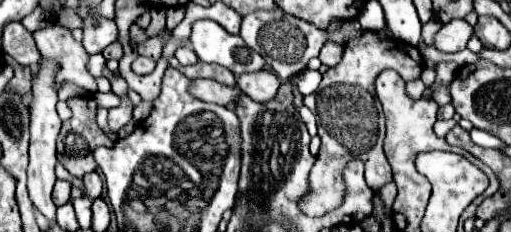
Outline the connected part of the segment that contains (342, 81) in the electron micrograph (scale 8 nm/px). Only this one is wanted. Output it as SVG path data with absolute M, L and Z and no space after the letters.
M362 31L360 37L350 39L344 45L344 55L342 61L328 69L322 75L322 81L318 85L318 89L310 95L304 97L304 105L316 115L318 119L318 135L322 139L320 145L320 153L318 153L318 161L322 165L344 165L350 159L360 159L366 167L366 181L372 189L380 189L386 183L392 181L392 173L390 173L390 165L388 159L382 151L382 141L384 141L384 115L380 109L380 101L374 93L374 79L384 71L384 69L400 69L400 75L405 82L409 82L420 78L424 63L422 63L422 55L418 51L418 47L410 47L408 43L402 43L398 39L380 39L376 33L368 33Z

